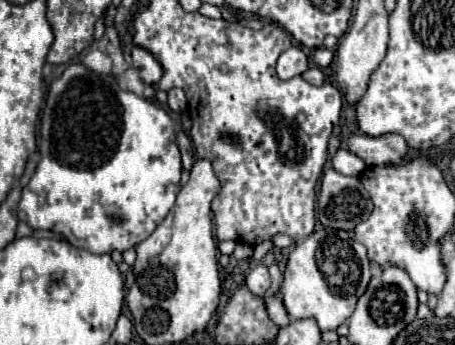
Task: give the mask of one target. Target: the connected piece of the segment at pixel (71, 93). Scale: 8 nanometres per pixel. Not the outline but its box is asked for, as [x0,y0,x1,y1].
[17,64,181,254]

